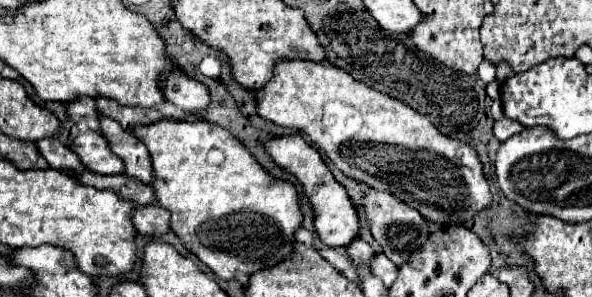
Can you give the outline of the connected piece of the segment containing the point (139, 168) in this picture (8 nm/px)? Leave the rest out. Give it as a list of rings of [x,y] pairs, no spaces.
[[[100,115],[100,131],[106,139],[108,147],[124,161],[124,173],[128,177],[136,177],[142,183],[150,185],[152,181],[152,161],[144,143],[140,143],[134,135],[124,131],[120,123]]]

